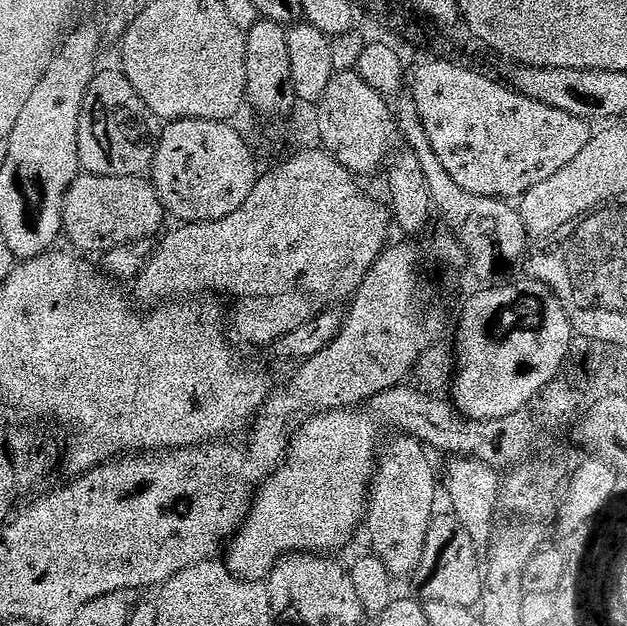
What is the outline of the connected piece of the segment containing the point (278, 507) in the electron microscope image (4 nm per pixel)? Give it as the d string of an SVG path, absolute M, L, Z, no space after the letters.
M359 409L351 410L329 410L327 414L312 416L307 419L293 433L292 441L288 443L288 457L284 460L284 465L277 468L275 474L260 487L255 502L252 503L252 510L248 514L248 518L244 521L243 528L236 533L236 537L232 539L227 547L226 565L237 578L246 578L249 580L264 580L271 575L273 568L287 558L289 554L299 554L301 552L336 552L339 546L344 546L352 538L352 533L356 529L361 529L362 523L366 518L366 511L370 503L370 487L372 486L375 476L376 467L378 465L378 446L376 450L376 429L377 423L373 421L367 413L361 412Z

